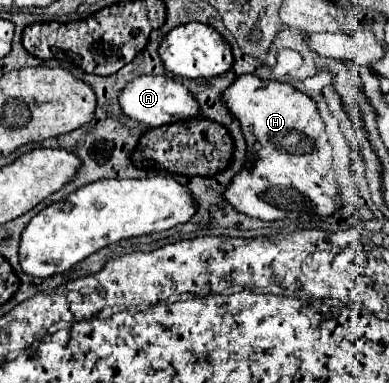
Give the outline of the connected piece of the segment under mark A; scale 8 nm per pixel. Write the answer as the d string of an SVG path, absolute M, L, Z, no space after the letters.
M139 75L135 77L119 95L121 109L127 117L145 123L147 127L161 127L183 119L193 119L199 115L199 103L195 95L179 81L167 75Z

